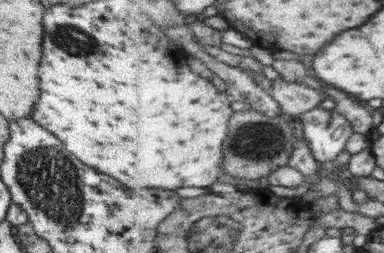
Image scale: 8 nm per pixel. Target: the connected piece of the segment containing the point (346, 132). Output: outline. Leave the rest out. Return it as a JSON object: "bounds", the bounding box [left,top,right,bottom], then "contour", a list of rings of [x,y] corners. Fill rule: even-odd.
{"bounds":[298,107,356,162],"contour":[[[322,107],[303,113],[298,120],[301,133],[320,162],[331,162],[342,155],[356,134],[344,115]]]}

